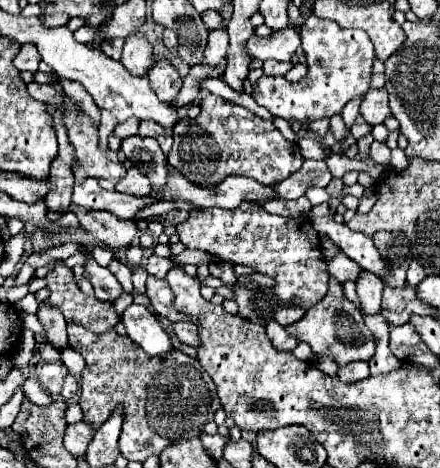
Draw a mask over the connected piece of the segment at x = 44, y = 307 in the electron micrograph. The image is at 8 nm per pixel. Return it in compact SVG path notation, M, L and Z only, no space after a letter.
M40 302L40 310L38 310L38 320L44 326L44 336L46 340L56 348L56 350L64 350L68 348L68 336L66 336L66 322L64 316L58 310L52 310L52 306L48 306L46 302Z

